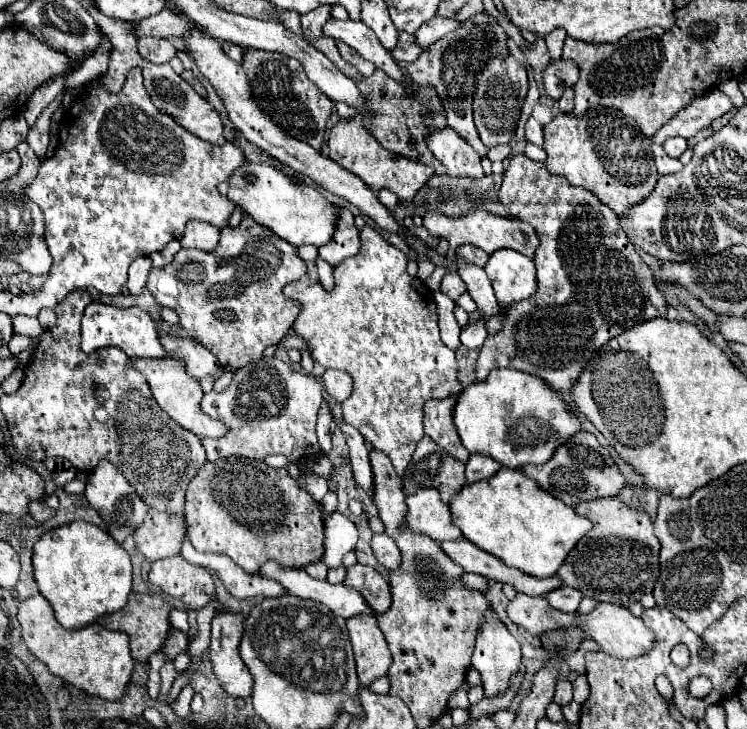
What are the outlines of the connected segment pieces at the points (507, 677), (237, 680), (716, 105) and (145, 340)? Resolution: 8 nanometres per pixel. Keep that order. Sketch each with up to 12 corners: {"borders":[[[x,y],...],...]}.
{"borders":[[[495,611],[479,627],[473,667],[485,697],[503,695],[521,649]],[[217,613],[209,657],[221,687],[249,697],[253,677],[239,657],[243,613]],[[713,89],[709,97],[679,111],[651,141],[693,137],[731,111],[731,99]],[[89,303],[81,349],[119,347],[127,357],[165,357],[141,307]]]}

